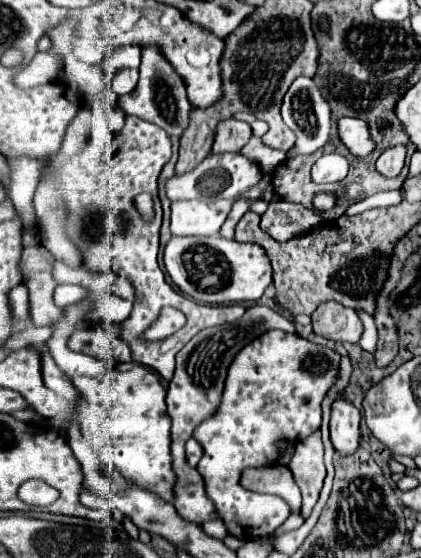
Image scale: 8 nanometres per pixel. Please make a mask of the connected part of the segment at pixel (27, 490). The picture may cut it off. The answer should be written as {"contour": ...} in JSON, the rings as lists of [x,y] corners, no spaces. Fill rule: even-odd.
{"contour":[[[35,478],[35,480],[23,482],[17,490],[17,496],[31,506],[47,506],[57,500],[59,492],[51,486],[47,486],[47,482]]]}

